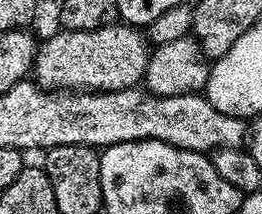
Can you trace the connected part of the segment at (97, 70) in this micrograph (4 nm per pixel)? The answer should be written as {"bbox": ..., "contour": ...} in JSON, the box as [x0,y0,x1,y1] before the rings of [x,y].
{"bbox":[32,21,151,93],"contour":[[[121,21],[111,27],[101,27],[91,31],[64,31],[51,37],[47,43],[39,46],[34,56],[32,68],[33,78],[39,87],[61,89],[67,93],[75,91],[119,91],[129,87],[137,87],[145,80],[146,67],[150,63],[151,44],[147,36],[139,28],[129,26]]]}

